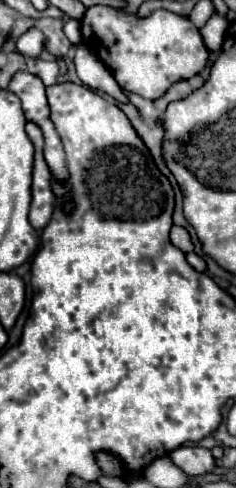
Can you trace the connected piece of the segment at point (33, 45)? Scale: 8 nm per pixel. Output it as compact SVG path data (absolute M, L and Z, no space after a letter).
M31 28L29 32L25 32L25 36L17 40L17 50L23 56L39 56L39 52L43 50L43 40L45 40L43 32L37 28Z

